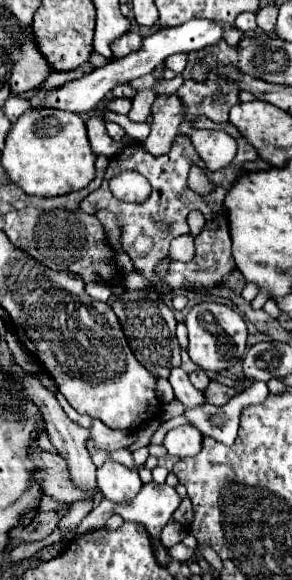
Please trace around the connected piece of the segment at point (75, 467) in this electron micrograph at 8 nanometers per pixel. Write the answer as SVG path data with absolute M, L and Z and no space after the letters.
M25 377L25 381L23 381L23 385L25 385L25 395L41 409L41 413L43 413L43 417L45 417L45 423L47 423L47 433L49 433L49 439L51 439L51 443L59 449L59 453L67 459L67 463L69 463L69 471L71 471L71 477L73 477L73 481L75 481L75 485L77 487L81 487L81 489L85 489L85 491L95 491L97 487L97 483L95 483L95 465L93 465L93 461L91 461L91 457L89 457L89 453L87 453L87 449L85 449L85 441L89 439L89 429L83 429L83 427L79 427L77 423L73 423L67 415L65 415L65 411L61 409L61 405L59 405L59 401L55 399L55 395L53 393L49 393L43 385L41 385L41 381L37 379L37 377Z

